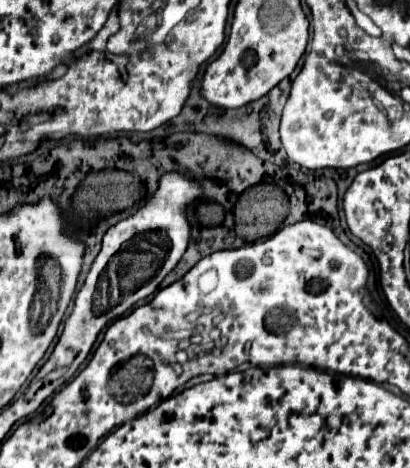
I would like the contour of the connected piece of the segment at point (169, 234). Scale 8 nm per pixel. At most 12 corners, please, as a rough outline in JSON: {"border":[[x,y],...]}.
{"border":[[164,174],[108,228],[48,362],[76,372],[190,240],[202,186]]}

